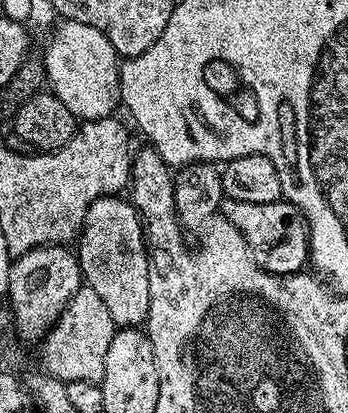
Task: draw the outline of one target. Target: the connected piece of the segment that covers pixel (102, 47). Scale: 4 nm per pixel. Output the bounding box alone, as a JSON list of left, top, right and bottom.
[44,20,120,122]

